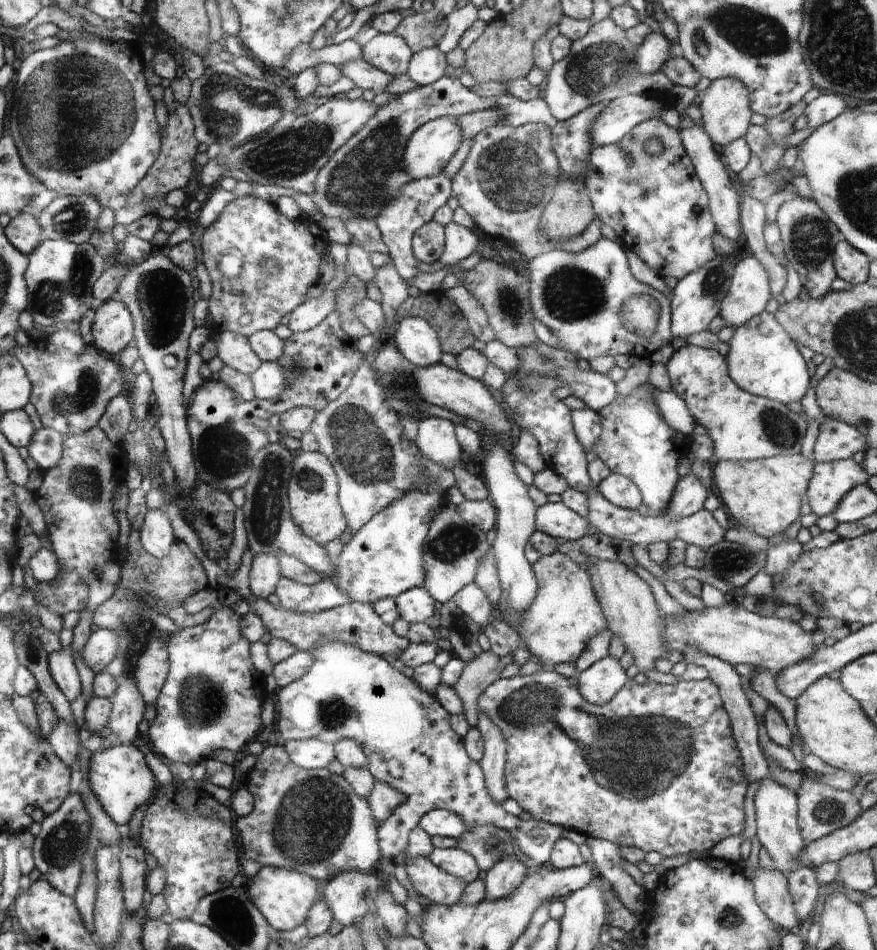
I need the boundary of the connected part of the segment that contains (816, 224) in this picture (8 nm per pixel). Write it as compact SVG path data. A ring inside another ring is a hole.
M798 193L787 198L780 206L776 212L776 224L780 228L784 256L798 272L802 288L808 290L810 298L822 298L831 290L830 284L837 277L833 252L836 243L843 239L842 232L828 220L813 198L801 197Z

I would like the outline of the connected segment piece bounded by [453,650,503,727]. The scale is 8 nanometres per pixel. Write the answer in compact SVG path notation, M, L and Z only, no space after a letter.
M491 650L482 651L478 658L465 664L463 674L454 684L454 690L462 701L462 714L472 727L479 724L479 698L495 680L500 678L503 668L500 658Z

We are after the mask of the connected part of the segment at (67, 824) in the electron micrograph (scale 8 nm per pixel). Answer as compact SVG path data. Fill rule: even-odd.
M74 792L64 806L54 814L47 815L42 823L42 831L34 846L37 868L42 878L48 879L64 894L74 898L80 890L84 874L84 856L88 854L88 837L94 824L83 795Z

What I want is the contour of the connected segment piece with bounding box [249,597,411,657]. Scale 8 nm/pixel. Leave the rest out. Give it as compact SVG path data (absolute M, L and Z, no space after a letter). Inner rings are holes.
M256 597L249 606L254 614L263 619L264 626L274 638L288 640L300 651L316 650L316 646L322 642L343 642L384 657L402 654L402 650L411 643L407 638L396 635L391 626L384 624L383 618L376 614L371 604L350 601L322 612L302 613L284 610L279 605L274 607L266 599Z

